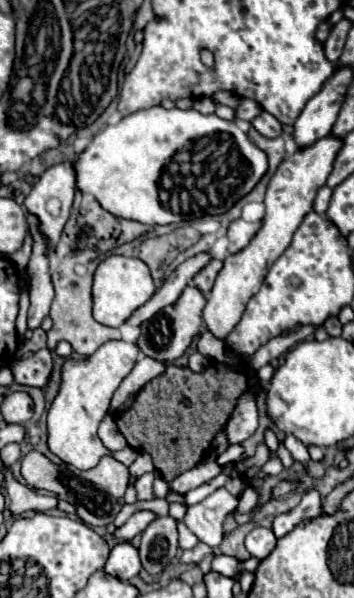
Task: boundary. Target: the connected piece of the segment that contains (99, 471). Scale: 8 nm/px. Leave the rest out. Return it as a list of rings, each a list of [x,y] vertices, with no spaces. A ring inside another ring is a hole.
[[[28,452],[22,460],[22,476],[28,484],[34,488],[52,490],[60,496],[60,500],[66,500],[76,506],[76,514],[90,526],[108,526],[114,522],[116,514],[124,506],[124,492],[130,482],[130,472],[124,464],[120,464],[112,454],[106,454],[96,468],[88,472],[80,472],[74,466],[54,466],[44,454],[40,452]]]

